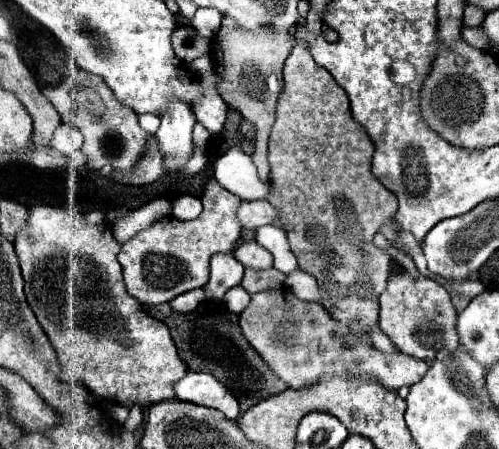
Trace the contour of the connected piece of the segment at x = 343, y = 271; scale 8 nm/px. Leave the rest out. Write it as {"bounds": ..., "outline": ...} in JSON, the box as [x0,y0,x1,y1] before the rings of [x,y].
{"bounds":[267,42,397,346],"outline":[[[295,42],[283,68],[283,92],[277,100],[277,118],[269,136],[269,184],[271,192],[267,202],[279,210],[281,228],[287,232],[291,252],[299,260],[299,268],[311,274],[321,292],[323,306],[329,314],[343,322],[351,334],[345,346],[353,346],[363,340],[371,344],[367,330],[377,324],[379,302],[377,298],[385,290],[391,270],[391,258],[385,250],[373,244],[373,236],[379,226],[397,212],[397,198],[371,176],[373,144],[365,130],[351,118],[347,94],[333,76],[321,68],[307,52],[307,46]]]}

